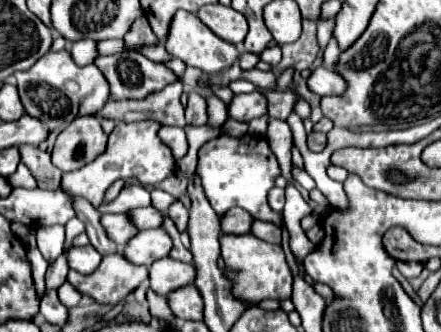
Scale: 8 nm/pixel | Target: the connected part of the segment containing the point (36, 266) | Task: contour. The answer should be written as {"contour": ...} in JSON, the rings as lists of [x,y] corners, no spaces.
{"contour":[[[31,249],[31,251],[29,251],[29,263],[31,263],[31,267],[33,267],[33,279],[35,279],[37,295],[39,295],[39,299],[41,299],[43,293],[45,293],[45,281],[43,281],[43,277],[45,277],[45,269],[47,269],[49,263],[43,259],[43,255],[39,253],[39,249]]]}

